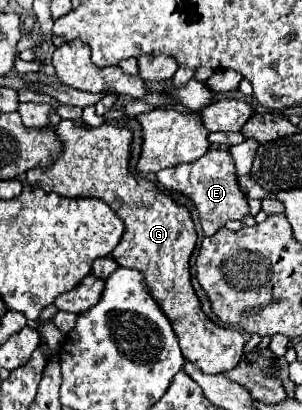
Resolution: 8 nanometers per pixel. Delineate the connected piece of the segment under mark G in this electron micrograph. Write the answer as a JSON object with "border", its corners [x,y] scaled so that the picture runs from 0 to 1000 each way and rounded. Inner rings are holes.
{"border":[[[212,290],[185,310],[185,329],[199,334],[199,344],[212,344],[205,383],[192,383],[159,412],[99,412],[86,422],[93,451],[106,461],[139,461],[139,466],[159,466],[159,471],[172,466],[172,471],[192,471],[205,480],[325,480],[351,500],[364,500],[364,510],[377,510],[377,520],[417,549],[404,588],[371,612],[371,632],[397,651],[457,656],[477,671],[483,695],[497,705],[497,720],[510,724],[510,734],[523,739],[536,763],[570,788],[570,802],[576,802],[576,812],[596,832],[596,851],[603,851],[603,866],[616,871],[616,880],[649,885],[675,910],[742,910],[742,905],[768,900],[795,880],[815,832],[808,832],[795,807],[722,798],[669,763],[662,734],[656,734],[656,724],[636,705],[636,690],[629,690],[629,646],[623,646],[629,622],[649,602],[649,583],[656,583],[649,563],[642,563],[642,544],[629,534],[629,520],[609,505],[596,505],[589,495],[576,495],[503,441],[470,437],[464,427],[430,427],[424,383],[430,383],[437,324],[417,310],[371,310],[371,305],[344,300],[318,315],[305,315],[305,310],[285,310],[265,295],[219,295]]]}

